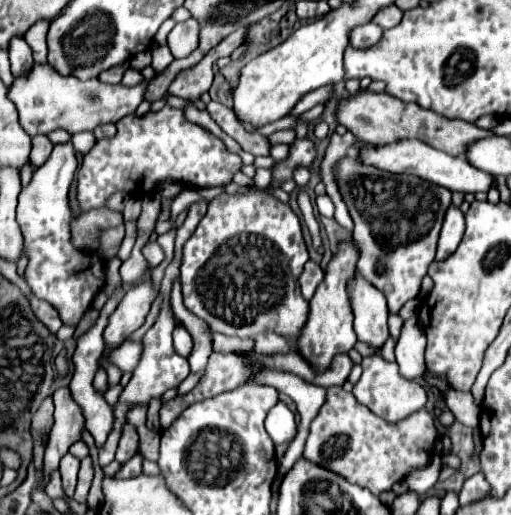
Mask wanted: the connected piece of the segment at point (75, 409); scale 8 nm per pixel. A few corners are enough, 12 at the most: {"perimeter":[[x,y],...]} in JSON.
{"perimeter":[[69,388],[53,392],[53,426],[45,448],[45,484],[85,418]]}

